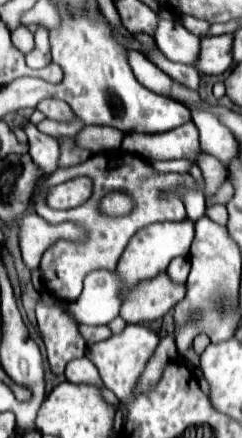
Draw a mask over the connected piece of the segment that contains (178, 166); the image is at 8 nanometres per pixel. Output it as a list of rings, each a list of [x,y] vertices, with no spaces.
[[[183,158],[167,160],[167,162],[151,162],[151,164],[153,164],[153,168],[157,172],[187,172],[187,174],[189,174],[189,170],[193,166],[191,160],[183,160]]]

